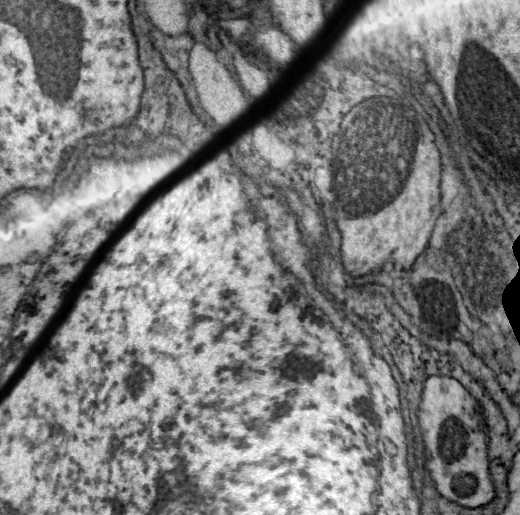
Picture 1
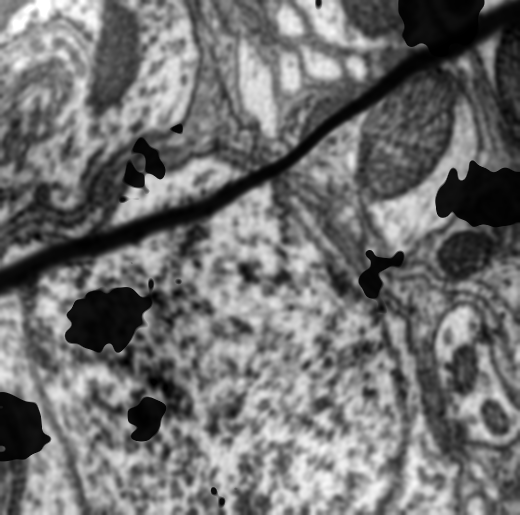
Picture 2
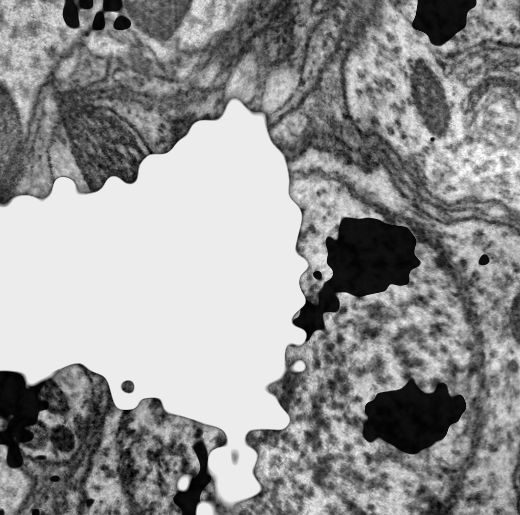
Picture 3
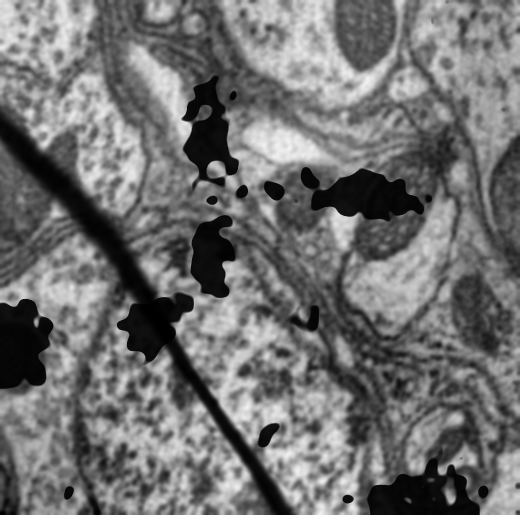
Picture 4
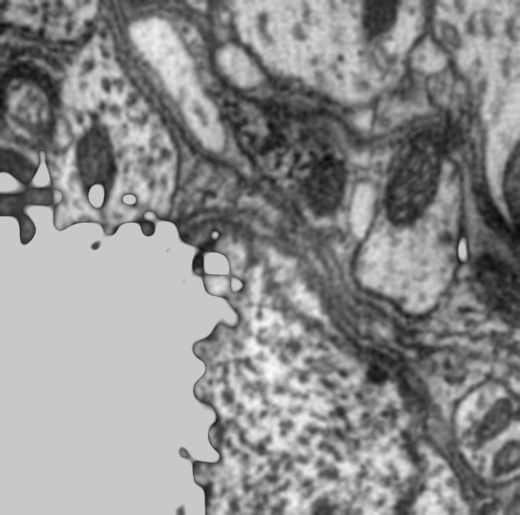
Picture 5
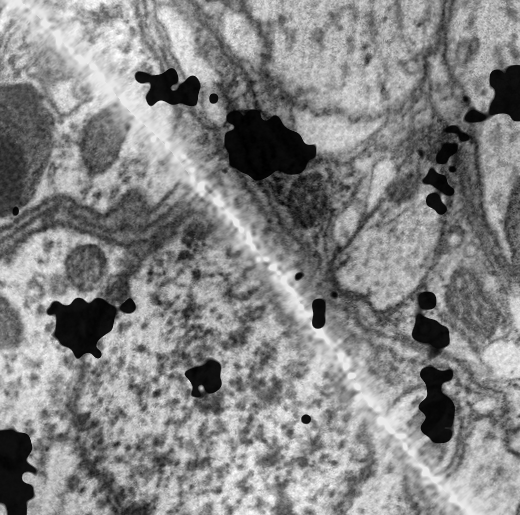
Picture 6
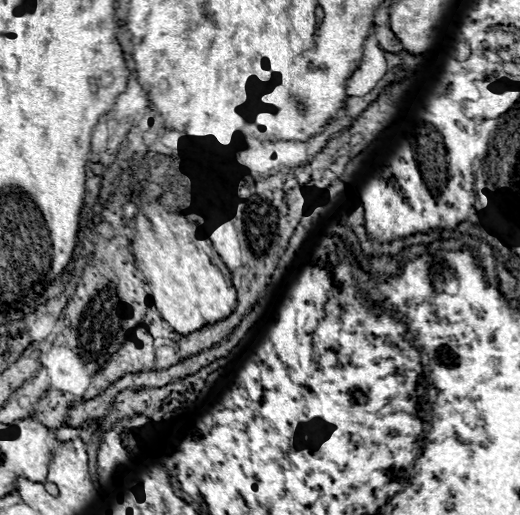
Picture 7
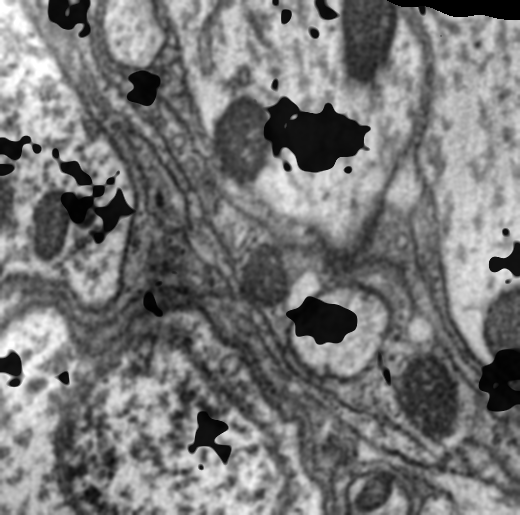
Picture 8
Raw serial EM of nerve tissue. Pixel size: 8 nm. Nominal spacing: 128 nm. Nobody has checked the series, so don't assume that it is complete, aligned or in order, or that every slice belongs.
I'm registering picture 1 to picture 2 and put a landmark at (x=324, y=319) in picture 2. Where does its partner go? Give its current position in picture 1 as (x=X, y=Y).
(x=249, y=332)

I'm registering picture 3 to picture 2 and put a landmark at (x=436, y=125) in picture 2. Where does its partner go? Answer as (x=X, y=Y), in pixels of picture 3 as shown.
(x=81, y=146)

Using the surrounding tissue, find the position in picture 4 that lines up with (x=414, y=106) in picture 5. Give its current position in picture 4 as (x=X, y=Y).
(x=393, y=141)

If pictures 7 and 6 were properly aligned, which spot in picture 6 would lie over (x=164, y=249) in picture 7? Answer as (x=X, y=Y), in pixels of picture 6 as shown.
(x=397, y=252)

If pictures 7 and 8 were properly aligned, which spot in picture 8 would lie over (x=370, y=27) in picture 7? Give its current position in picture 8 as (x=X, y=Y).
(x=191, y=33)

